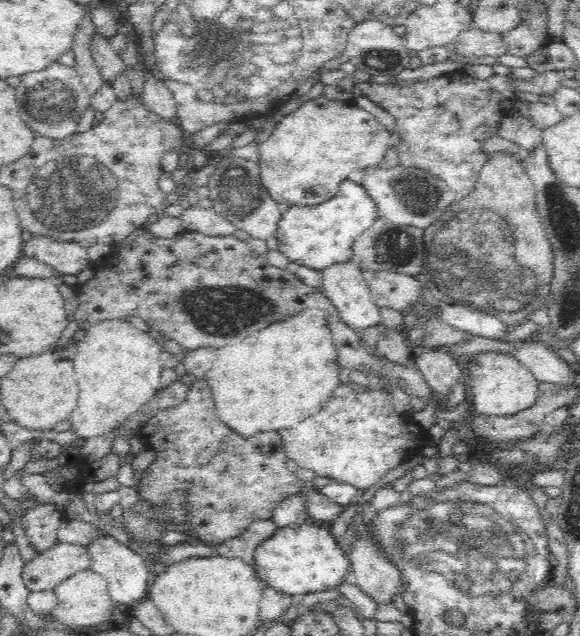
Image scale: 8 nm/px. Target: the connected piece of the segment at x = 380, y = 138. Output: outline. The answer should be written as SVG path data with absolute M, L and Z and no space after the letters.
M321 95L282 118L270 136L258 144L261 188L279 202L283 209L294 204L316 206L326 202L338 194L340 184L352 171L378 165L390 148L390 135L374 115L359 108L354 100L328 100Z

